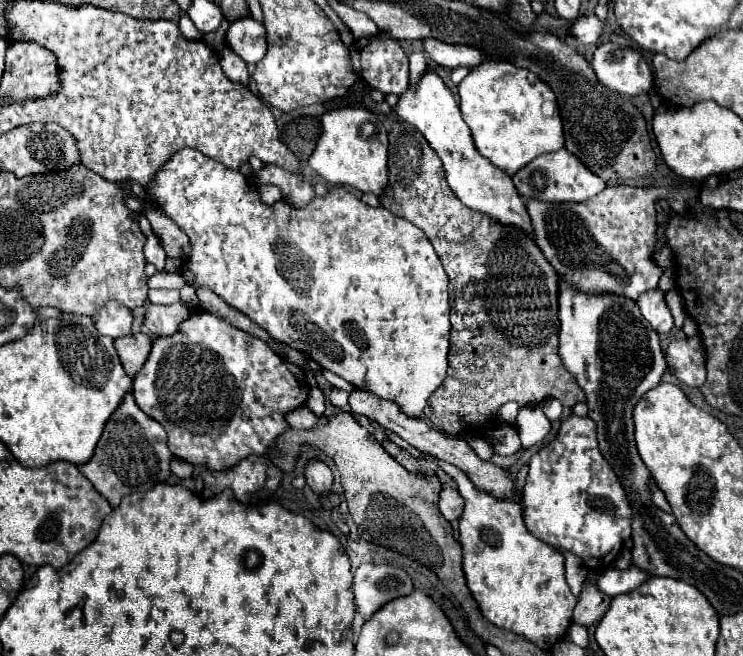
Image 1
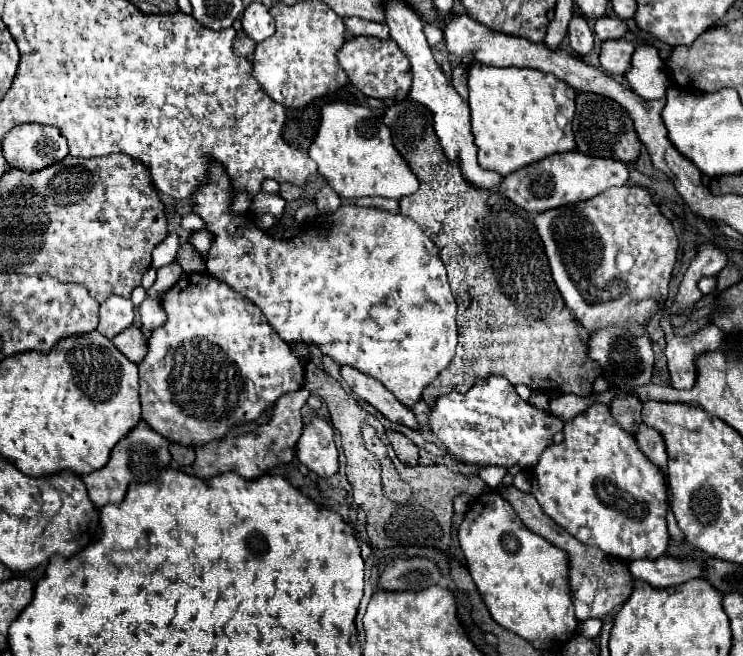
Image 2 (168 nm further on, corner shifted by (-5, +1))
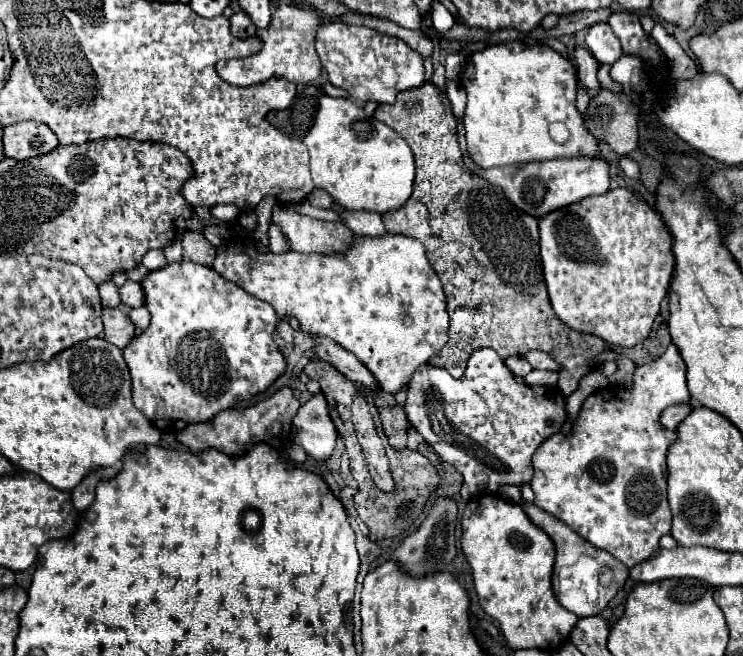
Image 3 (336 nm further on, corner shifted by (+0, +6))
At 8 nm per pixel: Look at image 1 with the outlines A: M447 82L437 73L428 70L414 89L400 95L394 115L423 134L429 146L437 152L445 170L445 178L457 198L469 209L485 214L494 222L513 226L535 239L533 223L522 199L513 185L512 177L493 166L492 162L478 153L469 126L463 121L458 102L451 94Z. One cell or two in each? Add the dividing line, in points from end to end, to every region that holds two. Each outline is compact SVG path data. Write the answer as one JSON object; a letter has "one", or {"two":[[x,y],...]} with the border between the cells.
{"A":"one"}

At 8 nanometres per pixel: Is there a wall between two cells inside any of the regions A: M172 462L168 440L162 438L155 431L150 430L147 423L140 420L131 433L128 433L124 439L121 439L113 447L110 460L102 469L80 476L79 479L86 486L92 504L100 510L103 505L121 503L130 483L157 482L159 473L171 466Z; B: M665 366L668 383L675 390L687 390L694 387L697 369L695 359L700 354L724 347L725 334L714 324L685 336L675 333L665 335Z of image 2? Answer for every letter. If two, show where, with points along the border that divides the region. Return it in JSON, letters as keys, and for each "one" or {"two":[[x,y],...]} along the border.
{"A":"one","B":"one"}

